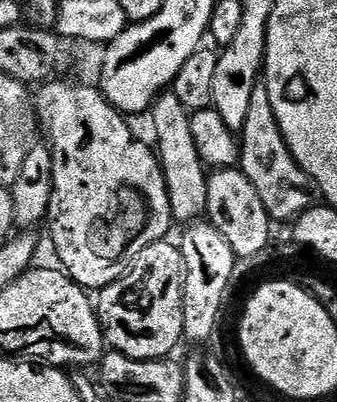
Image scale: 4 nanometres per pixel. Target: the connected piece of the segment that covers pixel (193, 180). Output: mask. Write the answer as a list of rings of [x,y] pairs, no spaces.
[[[173,92],[163,93],[154,103],[150,117],[158,138],[158,158],[168,186],[173,221],[192,224],[208,211],[209,188],[207,173],[193,142],[191,119],[187,109]]]

